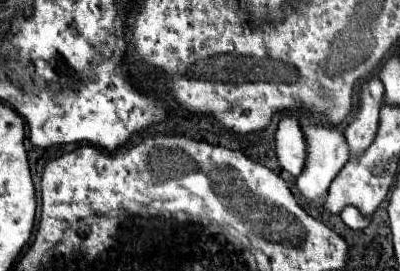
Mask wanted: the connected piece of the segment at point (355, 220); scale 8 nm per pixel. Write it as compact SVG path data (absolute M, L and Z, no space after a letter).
M345 206L343 212L341 212L341 218L343 218L343 222L345 222L349 228L353 228L353 230L363 230L363 228L367 228L369 222L371 222L371 218L363 216L355 206Z

